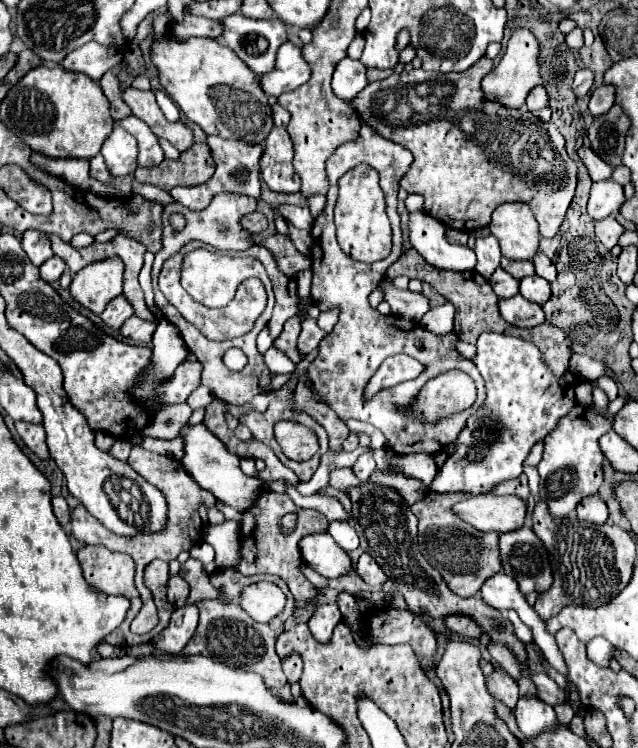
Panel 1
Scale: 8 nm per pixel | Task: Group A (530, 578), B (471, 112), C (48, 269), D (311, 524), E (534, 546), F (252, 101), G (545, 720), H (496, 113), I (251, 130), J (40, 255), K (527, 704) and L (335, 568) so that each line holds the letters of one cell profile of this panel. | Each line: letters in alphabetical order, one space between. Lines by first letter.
A E
B H
C
D
F I
G K
J
L

